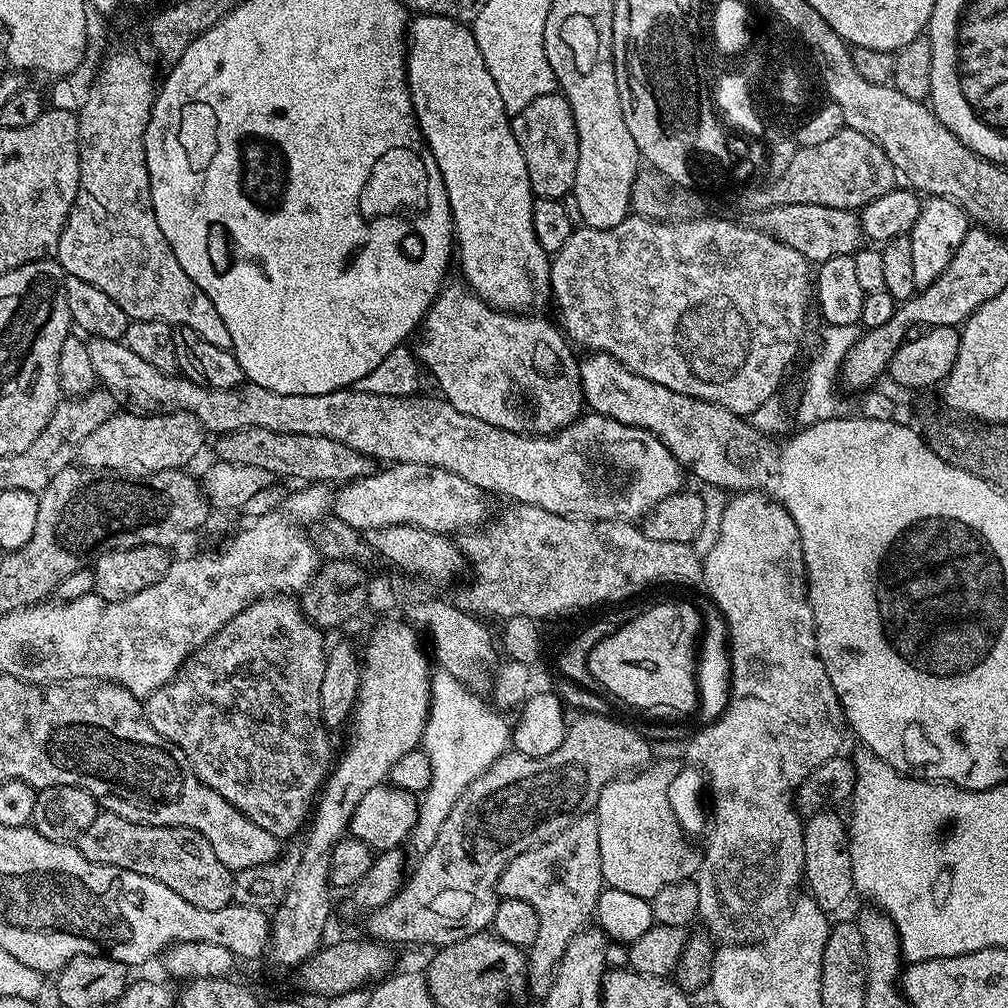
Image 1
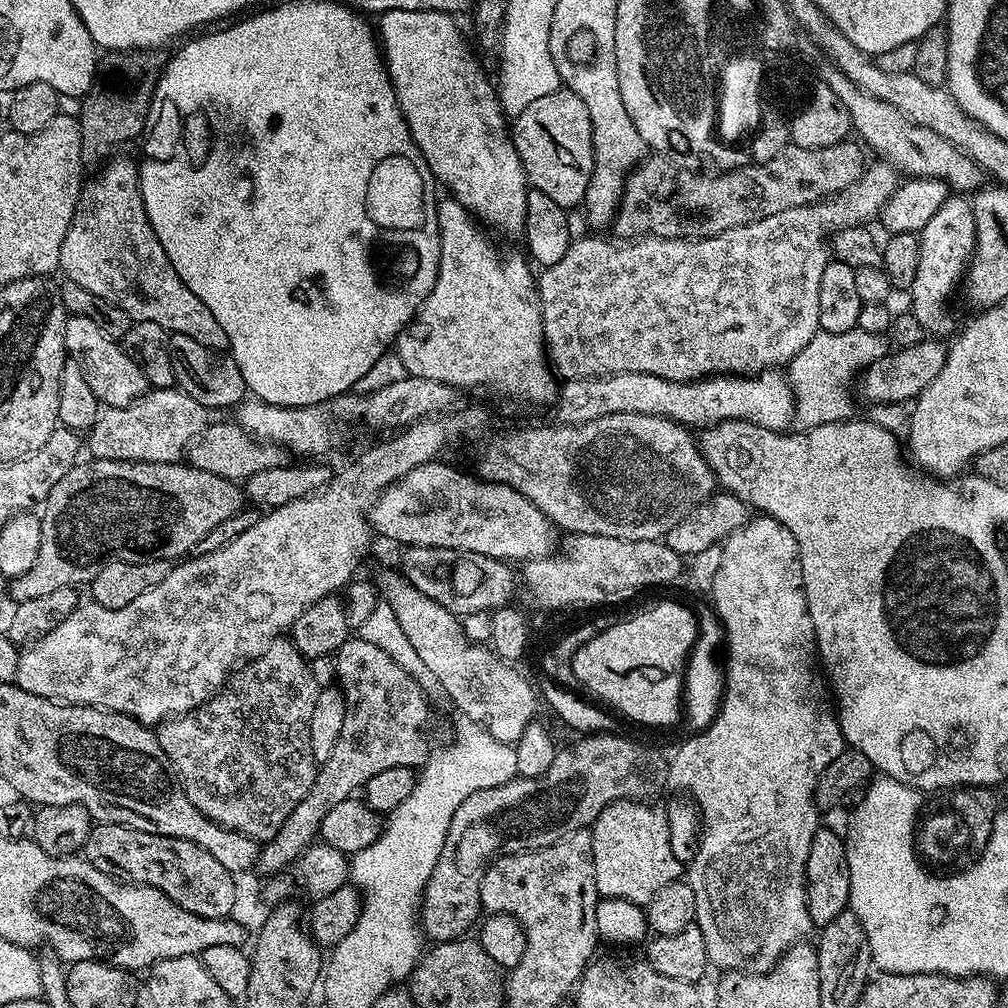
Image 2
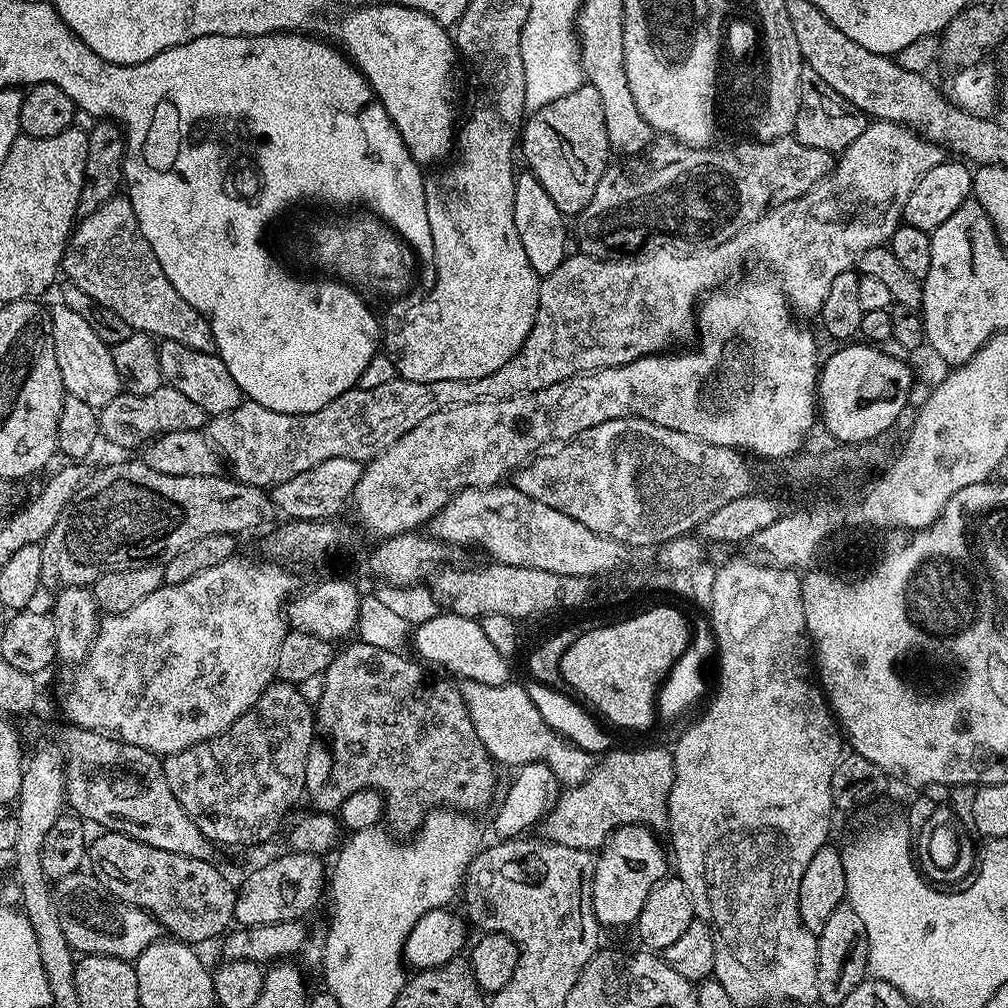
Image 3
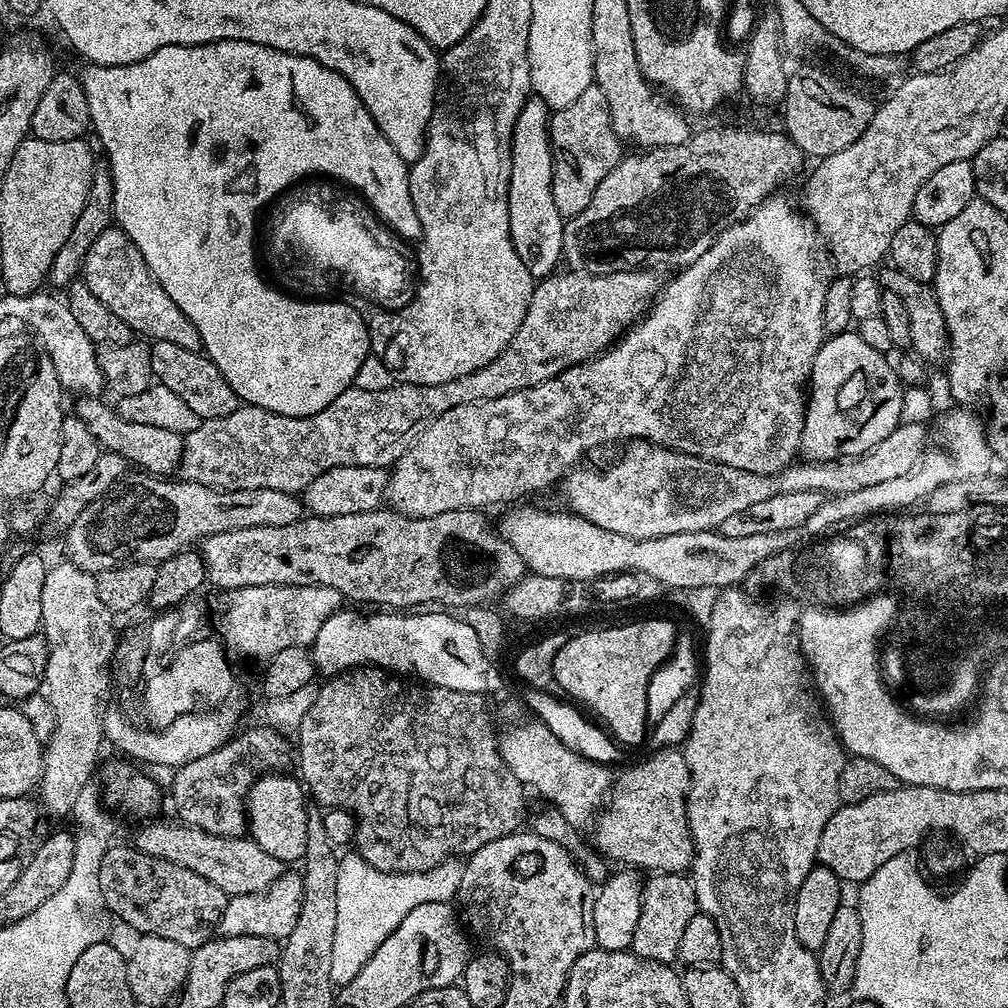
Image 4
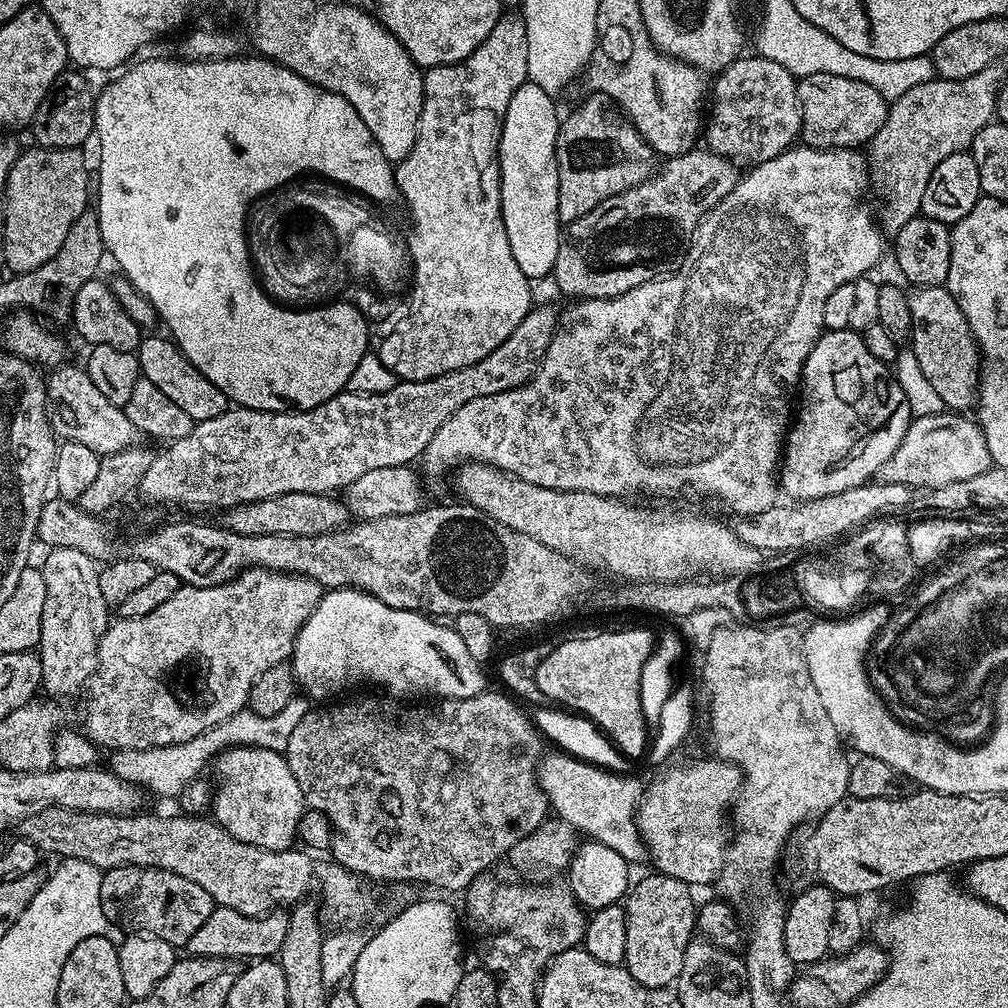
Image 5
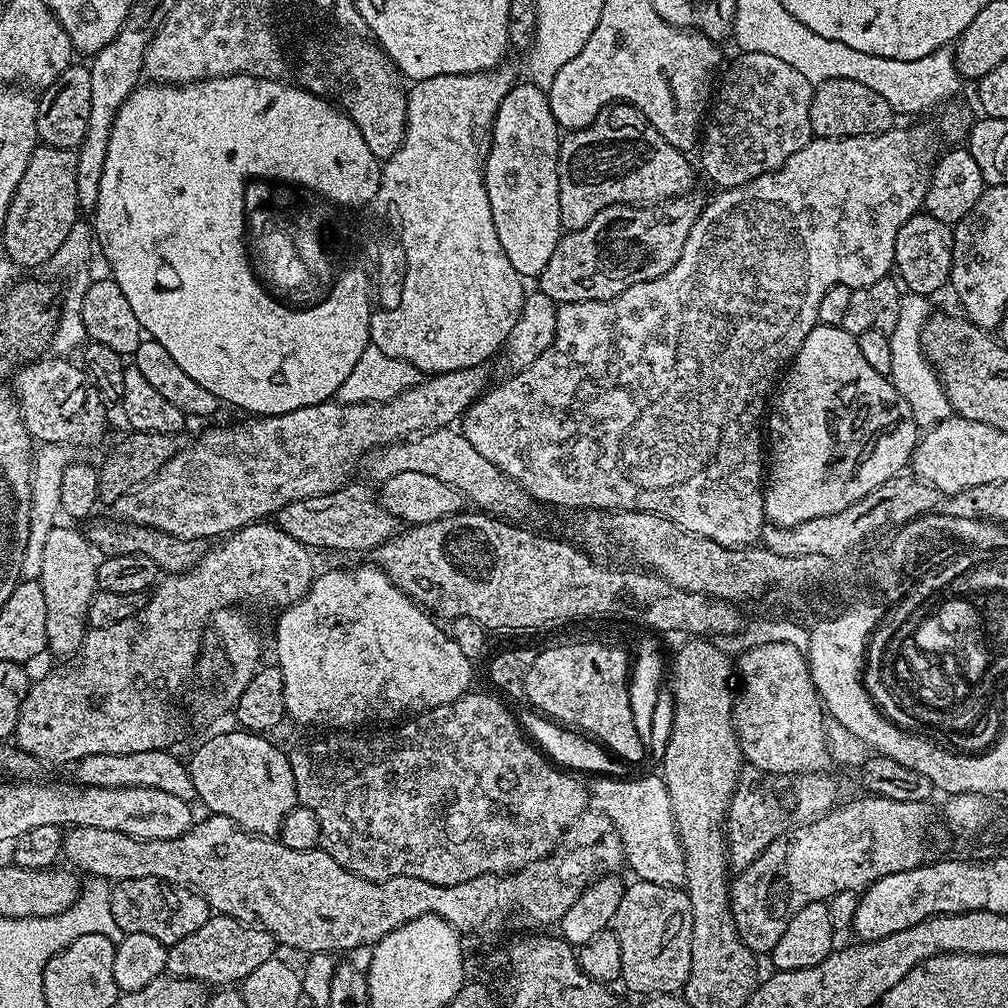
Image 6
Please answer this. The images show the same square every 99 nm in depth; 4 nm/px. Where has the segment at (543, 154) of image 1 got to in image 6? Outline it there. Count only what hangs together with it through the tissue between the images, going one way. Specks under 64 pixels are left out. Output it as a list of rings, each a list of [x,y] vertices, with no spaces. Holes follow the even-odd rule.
[[[609,104],[590,126],[569,131],[561,139],[558,182],[561,225],[573,232],[586,226],[606,206],[647,206],[691,193],[692,164],[688,159],[685,153],[670,146],[633,104]]]

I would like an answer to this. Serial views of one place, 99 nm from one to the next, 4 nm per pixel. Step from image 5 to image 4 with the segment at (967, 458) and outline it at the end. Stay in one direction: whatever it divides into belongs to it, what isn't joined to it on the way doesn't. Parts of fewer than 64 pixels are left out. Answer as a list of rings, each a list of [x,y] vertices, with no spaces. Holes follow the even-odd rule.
[[[900,424],[878,446],[861,456],[842,460],[793,462],[773,476],[738,470],[701,456],[691,456],[651,444],[649,440],[633,440],[627,445],[624,457],[605,472],[591,472],[585,466],[577,467],[563,477],[564,500],[575,515],[602,526],[614,534],[635,540],[662,538],[666,534],[683,532],[710,532],[719,529],[726,518],[746,510],[758,502],[766,502],[774,494],[790,494],[794,490],[810,490],[840,497],[878,482],[890,482],[909,475],[919,465],[926,451],[925,425]]]

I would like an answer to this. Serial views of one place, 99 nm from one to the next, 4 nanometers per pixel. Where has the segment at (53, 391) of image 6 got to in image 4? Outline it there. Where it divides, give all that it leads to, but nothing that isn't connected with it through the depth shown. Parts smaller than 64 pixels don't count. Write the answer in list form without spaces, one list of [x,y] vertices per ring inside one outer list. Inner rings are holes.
[[[86,396],[75,402],[74,414],[86,422],[90,434],[94,434],[105,452],[118,454],[129,465],[138,467],[145,473],[161,478],[168,478],[180,467],[182,450],[184,449],[184,436],[174,430],[162,430],[162,426],[146,426],[142,422],[130,422],[120,416],[115,407],[103,404],[103,399]]]

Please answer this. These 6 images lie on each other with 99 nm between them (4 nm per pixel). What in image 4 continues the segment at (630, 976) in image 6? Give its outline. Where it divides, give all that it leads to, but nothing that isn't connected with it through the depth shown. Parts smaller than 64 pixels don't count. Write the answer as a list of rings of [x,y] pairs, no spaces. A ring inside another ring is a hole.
[[[675,872],[649,875],[640,894],[638,926],[634,926],[630,951],[651,963],[671,965],[680,951],[682,934],[697,911],[694,886],[687,875]]]

